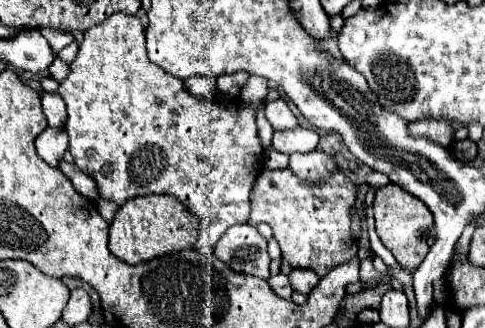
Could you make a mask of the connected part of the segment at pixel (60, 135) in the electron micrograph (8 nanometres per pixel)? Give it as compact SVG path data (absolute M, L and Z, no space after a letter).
M47 127L35 141L37 145L37 153L43 161L47 161L49 165L53 165L53 141L67 141L67 133L65 129L51 129Z

